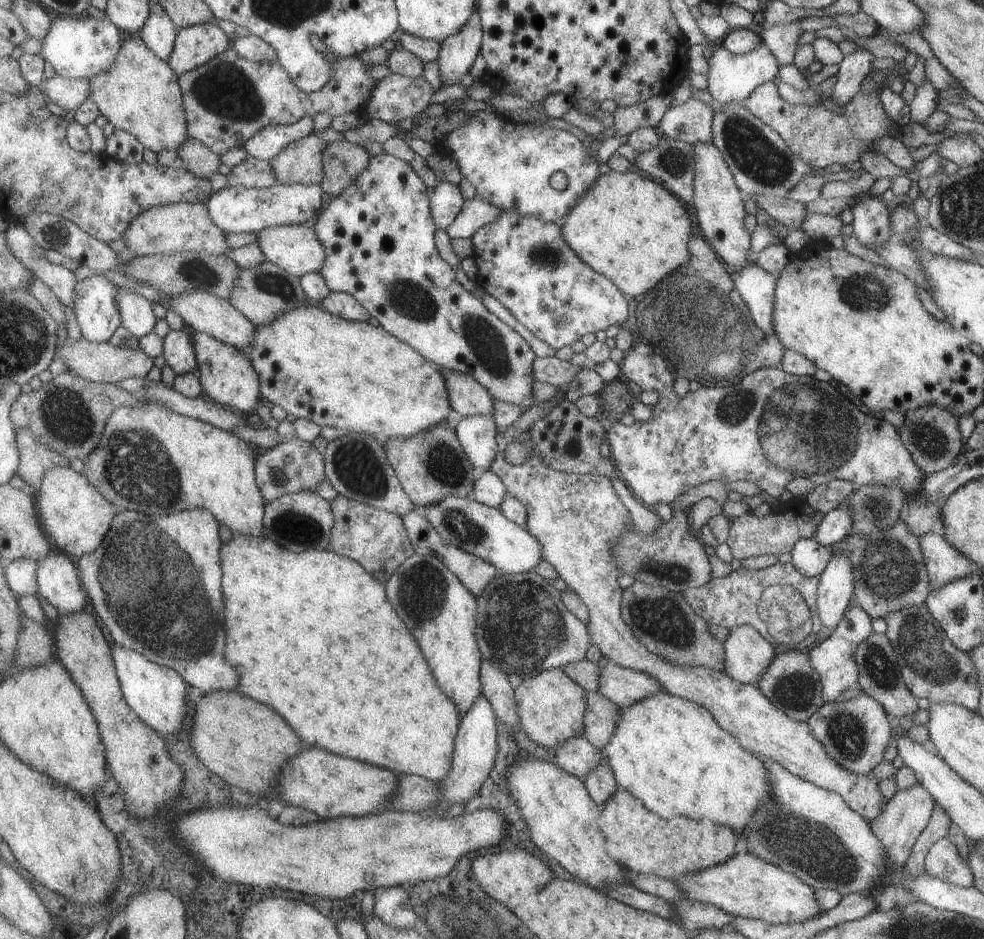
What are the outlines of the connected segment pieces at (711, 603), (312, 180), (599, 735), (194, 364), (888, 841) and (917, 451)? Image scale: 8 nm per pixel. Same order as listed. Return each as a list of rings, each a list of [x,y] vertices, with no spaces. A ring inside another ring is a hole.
[[[776,564],[762,569],[745,569],[740,566],[736,570],[732,570],[727,576],[711,577],[703,586],[697,588],[687,588],[682,592],[685,602],[689,604],[691,610],[697,616],[700,616],[710,627],[713,625],[724,626],[727,629],[747,624],[751,628],[755,628],[763,638],[768,638],[766,624],[759,618],[757,614],[757,601],[761,598],[761,592],[768,586],[789,585],[795,588],[803,597],[811,612],[815,614],[817,606],[815,601],[817,598],[817,585],[819,584],[819,576],[806,577],[797,572],[797,569],[791,564]]]
[[[311,133],[289,144],[279,156],[271,159],[279,185],[322,184],[325,176],[323,150],[328,142]]]
[[[587,692],[586,734],[596,749],[600,751],[611,738],[613,728],[617,724],[619,708],[611,700],[601,696],[599,692]]]
[[[181,328],[172,330],[165,336],[165,362],[177,374],[187,374],[198,370],[198,358],[192,331]]]
[[[917,783],[911,788],[898,790],[891,800],[885,802],[881,814],[875,820],[868,821],[873,836],[881,842],[891,866],[901,868],[905,864],[911,854],[911,847],[927,826],[934,805],[933,797]]]
[[[931,404],[919,406],[915,410],[903,412],[904,423],[896,429],[903,446],[909,451],[911,460],[921,470],[921,474],[933,474],[951,466],[953,460],[961,452],[962,438],[957,428],[957,417],[949,414],[947,410]]]

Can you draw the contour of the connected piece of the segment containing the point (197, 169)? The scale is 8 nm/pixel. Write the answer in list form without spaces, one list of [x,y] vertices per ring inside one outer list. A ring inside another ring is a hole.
[[[187,138],[187,142],[177,152],[188,170],[193,171],[199,178],[211,180],[213,174],[219,172],[219,166],[222,164],[219,154],[197,138]]]

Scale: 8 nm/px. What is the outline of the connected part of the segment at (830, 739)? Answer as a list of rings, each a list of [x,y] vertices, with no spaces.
[[[866,693],[846,702],[823,703],[821,708],[806,720],[813,738],[823,744],[825,754],[845,768],[849,774],[871,776],[872,770],[881,762],[887,742],[892,738],[888,714],[876,700]]]

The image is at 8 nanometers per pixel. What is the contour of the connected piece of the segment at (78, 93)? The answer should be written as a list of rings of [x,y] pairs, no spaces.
[[[57,75],[45,83],[47,97],[65,111],[77,110],[91,98],[91,82]]]

